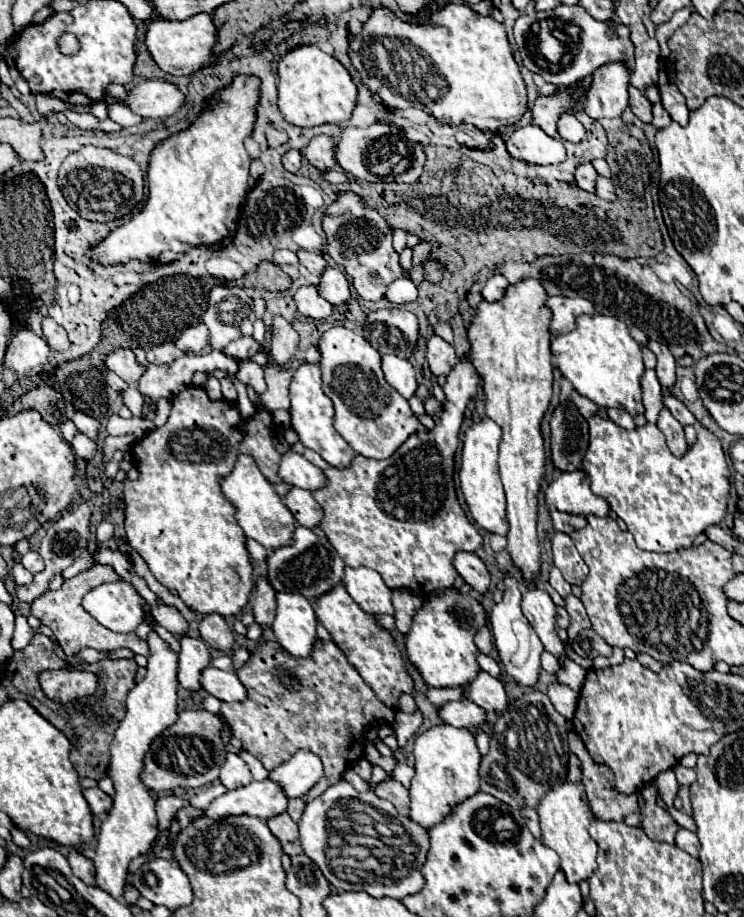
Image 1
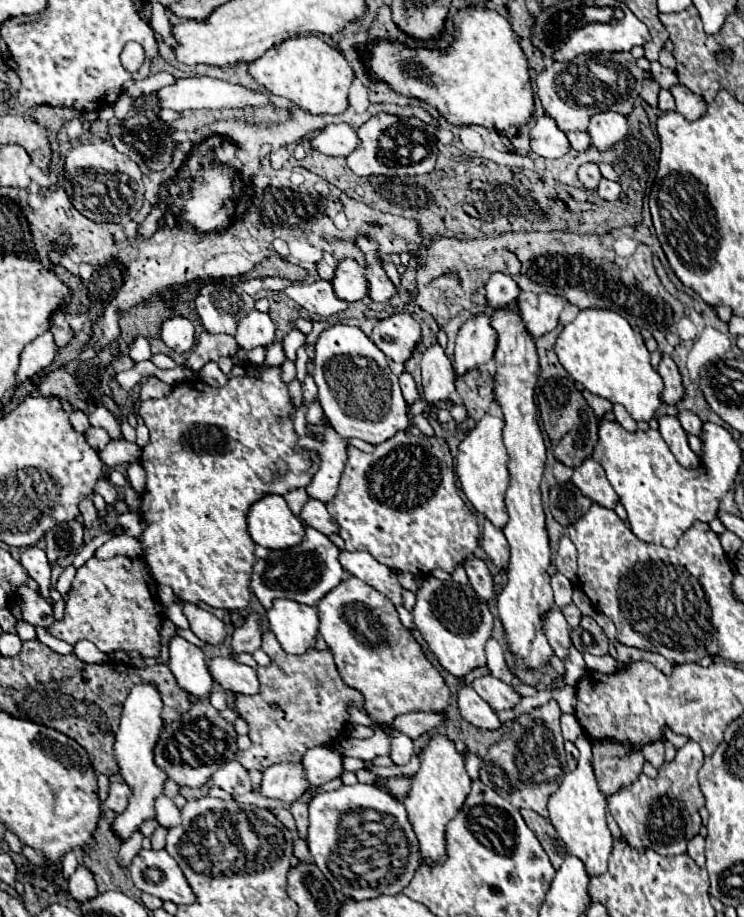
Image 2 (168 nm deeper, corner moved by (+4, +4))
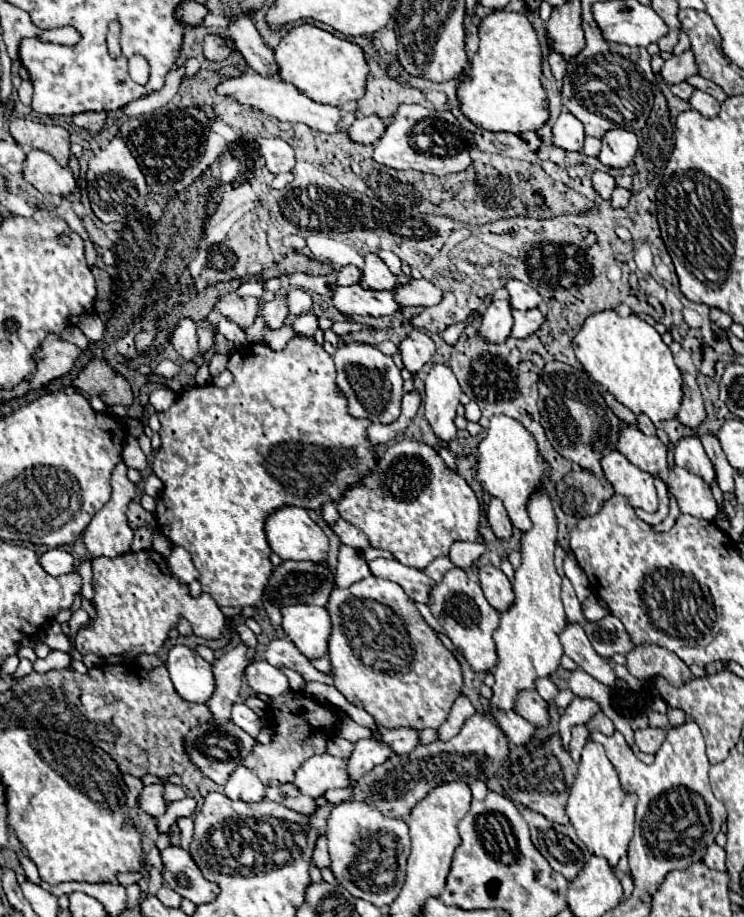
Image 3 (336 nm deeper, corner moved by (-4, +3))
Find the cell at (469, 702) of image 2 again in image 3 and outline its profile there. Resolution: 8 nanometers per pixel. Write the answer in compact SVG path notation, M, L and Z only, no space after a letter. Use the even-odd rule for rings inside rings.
M495 709L493 711L495 721L499 723L501 731L509 737L509 741L513 741L515 745L525 745L535 731L535 725L531 725L529 721L525 721L523 717L519 717L515 711L503 711L503 709Z

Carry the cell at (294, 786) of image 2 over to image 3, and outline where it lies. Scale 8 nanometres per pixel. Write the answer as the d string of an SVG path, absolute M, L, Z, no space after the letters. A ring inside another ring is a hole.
M325 753L309 757L295 771L293 785L297 787L299 793L307 797L321 797L327 789L347 787L351 785L351 781L345 779L345 769L341 767L341 759Z

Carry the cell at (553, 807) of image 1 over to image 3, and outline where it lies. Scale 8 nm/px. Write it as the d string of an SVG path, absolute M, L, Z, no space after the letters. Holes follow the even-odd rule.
M589 741L583 749L579 773L573 781L571 795L567 801L567 817L577 831L577 837L585 843L585 847L597 855L607 859L611 867L617 867L619 859L627 855L629 841L633 837L633 819L635 819L635 799L627 795L617 779L615 767L605 755L605 749L599 743Z

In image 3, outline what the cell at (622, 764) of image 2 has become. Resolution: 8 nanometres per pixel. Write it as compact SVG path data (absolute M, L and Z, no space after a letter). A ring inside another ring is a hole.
M645 727L645 729L637 729L635 731L635 745L641 753L657 753L661 743L665 741L665 731L663 729L651 729L651 727Z

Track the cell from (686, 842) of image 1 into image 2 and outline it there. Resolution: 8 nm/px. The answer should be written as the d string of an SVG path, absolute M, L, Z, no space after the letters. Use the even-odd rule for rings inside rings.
M695 836L693 840L689 840L687 854L697 862L697 866L705 868L705 840L701 836Z

